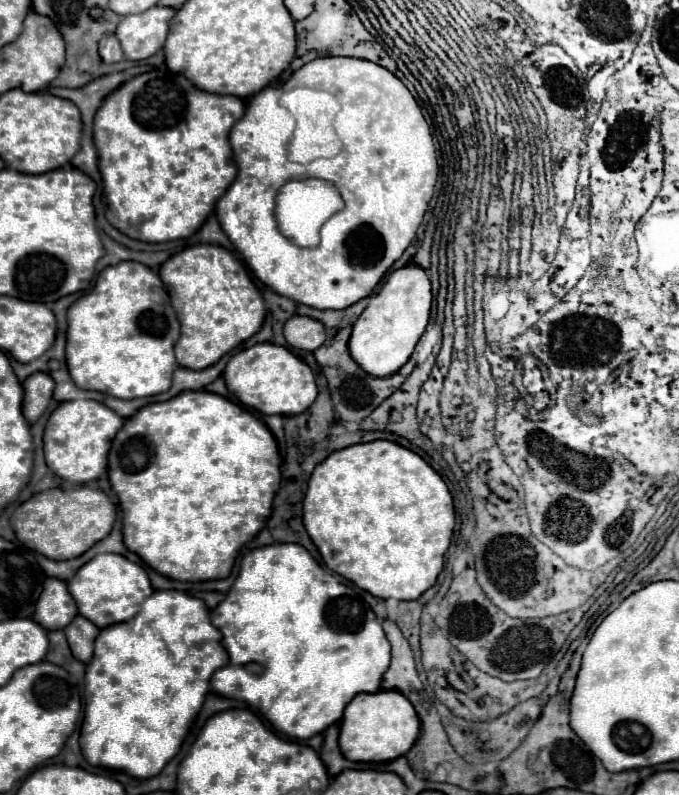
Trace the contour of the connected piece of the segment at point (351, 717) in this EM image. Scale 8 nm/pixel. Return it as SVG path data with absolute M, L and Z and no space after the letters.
M396 691L360 693L346 707L340 723L340 749L342 755L358 763L380 763L394 761L410 751L420 733L420 721L412 703Z

